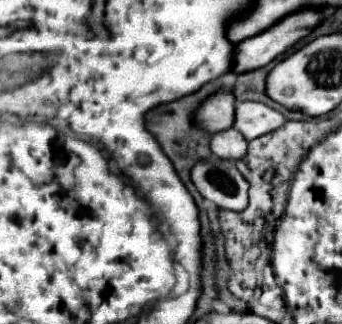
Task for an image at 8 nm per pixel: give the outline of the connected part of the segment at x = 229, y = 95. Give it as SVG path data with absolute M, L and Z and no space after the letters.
M221 85L213 97L201 101L201 109L197 111L197 125L201 129L209 129L209 133L221 133L233 125L235 117L235 97L229 85Z

